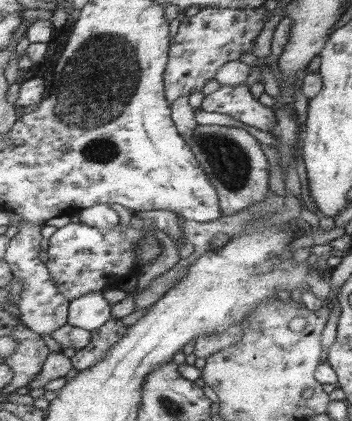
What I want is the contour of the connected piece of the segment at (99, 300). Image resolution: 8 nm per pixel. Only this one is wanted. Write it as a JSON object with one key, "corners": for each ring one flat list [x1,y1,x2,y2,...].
{"corners":[[92,292,74,299,69,306,69,324,87,331,96,331,114,318,112,305,104,292]]}

